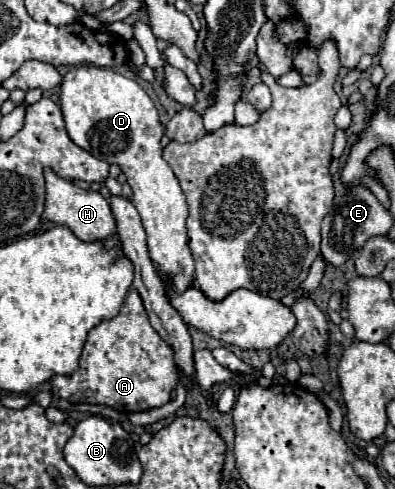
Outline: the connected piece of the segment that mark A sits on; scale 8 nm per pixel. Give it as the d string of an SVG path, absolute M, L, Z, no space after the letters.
M135 289L127 291L121 311L115 319L99 323L91 329L83 347L79 369L71 375L51 379L53 395L69 403L97 403L123 413L147 411L161 407L171 399L171 391L179 383L179 373L173 363L171 347L151 327Z

